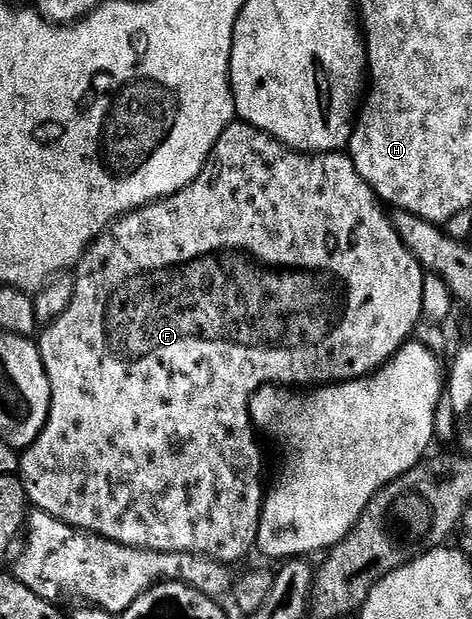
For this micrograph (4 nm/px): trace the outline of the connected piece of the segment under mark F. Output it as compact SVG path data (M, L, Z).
M233 120L222 132L222 136L216 142L215 150L208 157L208 163L205 164L202 172L190 185L182 188L176 194L171 194L168 198L162 198L150 206L142 206L138 210L132 210L122 218L117 218L88 247L88 251L82 255L75 267L74 273L76 275L76 287L70 308L66 308L66 312L62 312L62 316L58 316L58 320L54 320L48 326L43 327L38 338L42 364L46 368L46 376L50 380L50 412L46 424L34 440L34 444L20 454L18 477L24 486L24 494L35 509L46 512L66 524L75 526L77 530L86 530L89 534L96 534L99 538L109 538L112 542L139 550L201 554L225 564L233 564L232 562L246 557L248 553L253 553L258 536L260 513L264 507L264 495L266 493L264 454L260 451L261 439L258 437L256 427L252 425L252 417L250 416L250 400L254 396L254 392L273 384L289 388L323 388L329 384L353 382L355 378L364 378L367 374L374 374L383 367L384 363L390 362L392 357L404 347L404 343L413 337L416 326L423 319L422 290L426 271L418 259L409 252L405 242L398 236L385 203L377 198L376 193L370 188L370 184L366 184L366 180L362 180L362 176L358 172L358 168L352 163L351 157L344 152L317 154L315 152L289 150L276 138L270 137L266 132L254 128L250 123L243 120Z

